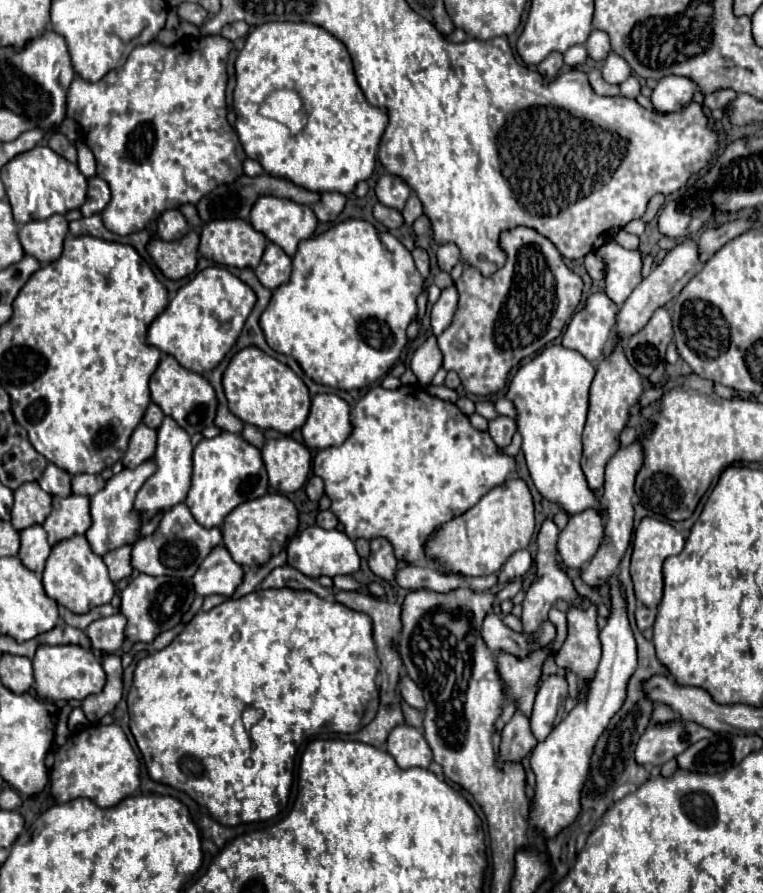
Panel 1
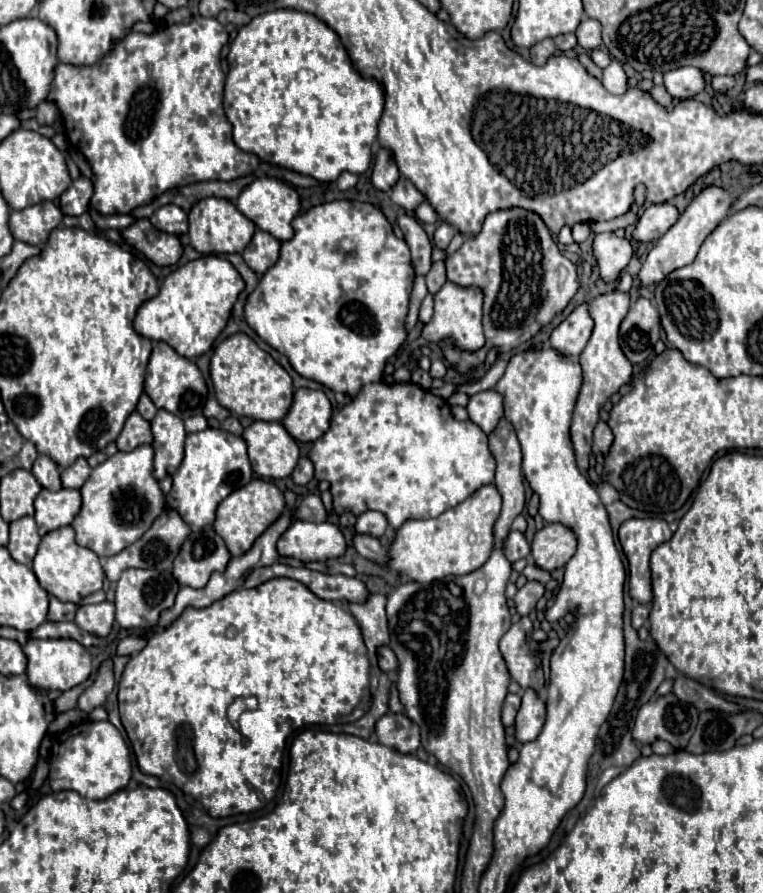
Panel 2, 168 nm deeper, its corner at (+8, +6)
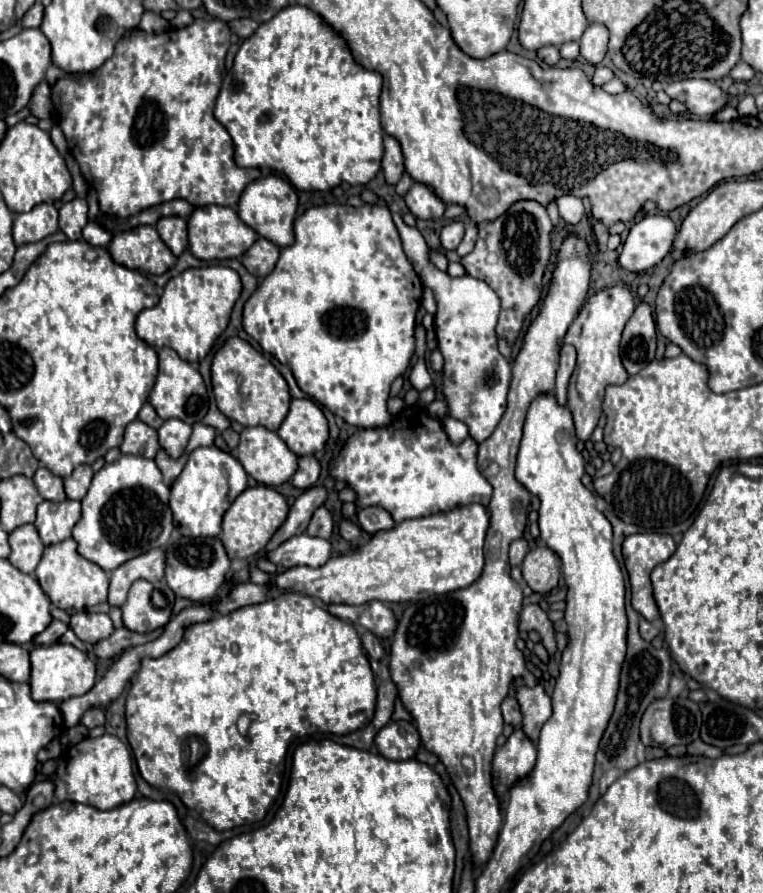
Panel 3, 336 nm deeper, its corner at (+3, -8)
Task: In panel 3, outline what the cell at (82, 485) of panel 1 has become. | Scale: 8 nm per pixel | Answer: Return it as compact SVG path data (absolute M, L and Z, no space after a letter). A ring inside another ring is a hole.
M81 464L73 470L73 474L69 478L65 478L65 492L67 492L67 498L71 500L81 500L87 490L89 490L89 484L93 480L93 470L91 466L87 464Z

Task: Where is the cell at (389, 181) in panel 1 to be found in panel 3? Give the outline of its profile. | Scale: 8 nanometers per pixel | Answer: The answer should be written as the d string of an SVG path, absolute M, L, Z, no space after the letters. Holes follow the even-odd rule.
M385 134L383 142L385 142L385 156L383 156L385 180L389 184L397 184L401 174L403 174L403 170L405 170L405 166L403 166L403 152L401 152L399 142L393 136Z

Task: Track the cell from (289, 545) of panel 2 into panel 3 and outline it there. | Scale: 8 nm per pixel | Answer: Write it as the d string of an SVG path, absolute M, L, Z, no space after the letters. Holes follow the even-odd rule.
M299 534L291 536L275 550L267 552L267 558L281 568L291 568L291 566L319 568L331 558L331 544L317 536Z

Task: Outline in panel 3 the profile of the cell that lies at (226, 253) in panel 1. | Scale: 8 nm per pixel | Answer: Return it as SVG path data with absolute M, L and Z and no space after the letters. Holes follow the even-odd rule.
M219 204L195 208L187 220L187 230L189 230L189 250L199 260L237 258L257 240L255 230L249 228L247 224L243 224L243 220L239 220L239 216L233 208L219 206Z

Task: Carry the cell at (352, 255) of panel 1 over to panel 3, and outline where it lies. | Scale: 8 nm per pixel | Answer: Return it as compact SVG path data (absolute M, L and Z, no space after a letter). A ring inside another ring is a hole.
M349 204L311 206L301 216L295 218L293 230L295 230L295 242L281 250L279 262L273 268L273 272L263 278L263 282L255 288L251 298L245 302L245 306L243 306L243 330L253 340L257 340L259 346L265 352L269 352L281 364L287 364L291 368L291 372L293 372L293 376L297 380L297 386L305 394L313 396L319 404L323 404L335 416L343 418L347 424L359 426L359 428L383 428L383 426L389 426L391 424L391 414L387 412L389 388L391 388L393 380L407 370L409 360L413 356L413 350L415 350L415 340L413 340L415 314L417 314L417 308L419 308L419 302L421 302L421 294L423 294L423 282L415 274L409 258L405 256L405 252L401 248L401 240L399 240L395 224L391 220L391 212L387 210L387 206L379 206L379 204L363 204L359 208L349 206Z

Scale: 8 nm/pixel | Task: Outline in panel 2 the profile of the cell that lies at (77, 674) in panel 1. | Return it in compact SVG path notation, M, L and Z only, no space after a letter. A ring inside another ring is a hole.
M30 638L24 646L28 658L28 682L40 690L70 690L86 682L92 674L92 658L86 648L74 640L38 640Z

